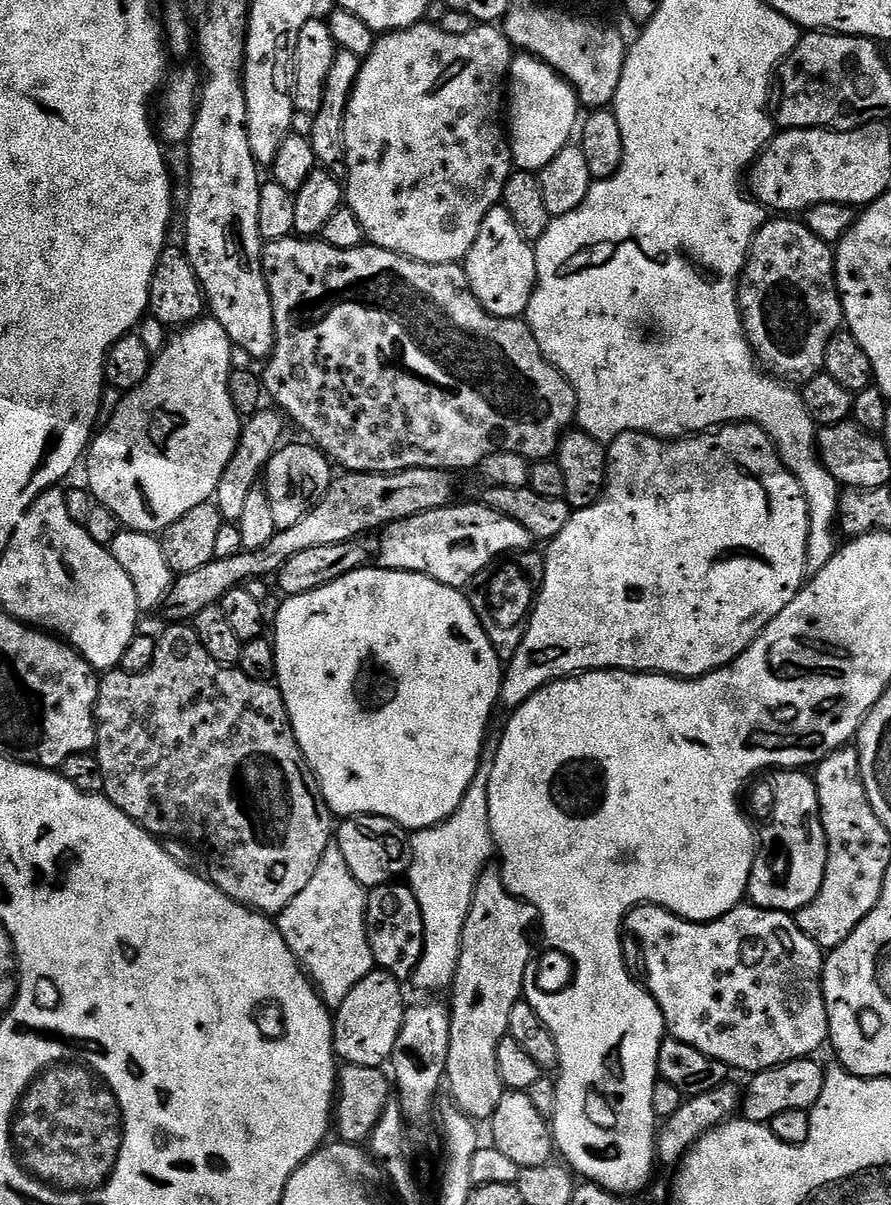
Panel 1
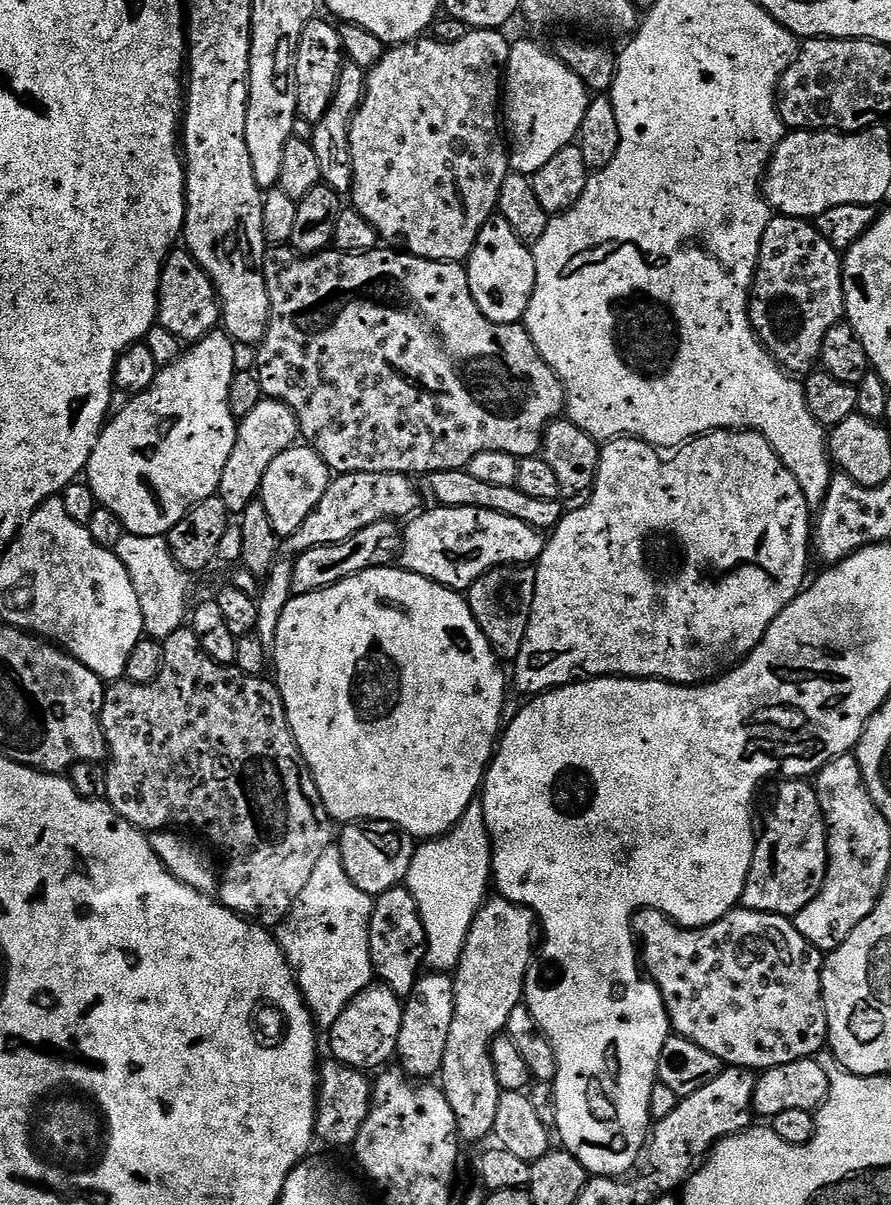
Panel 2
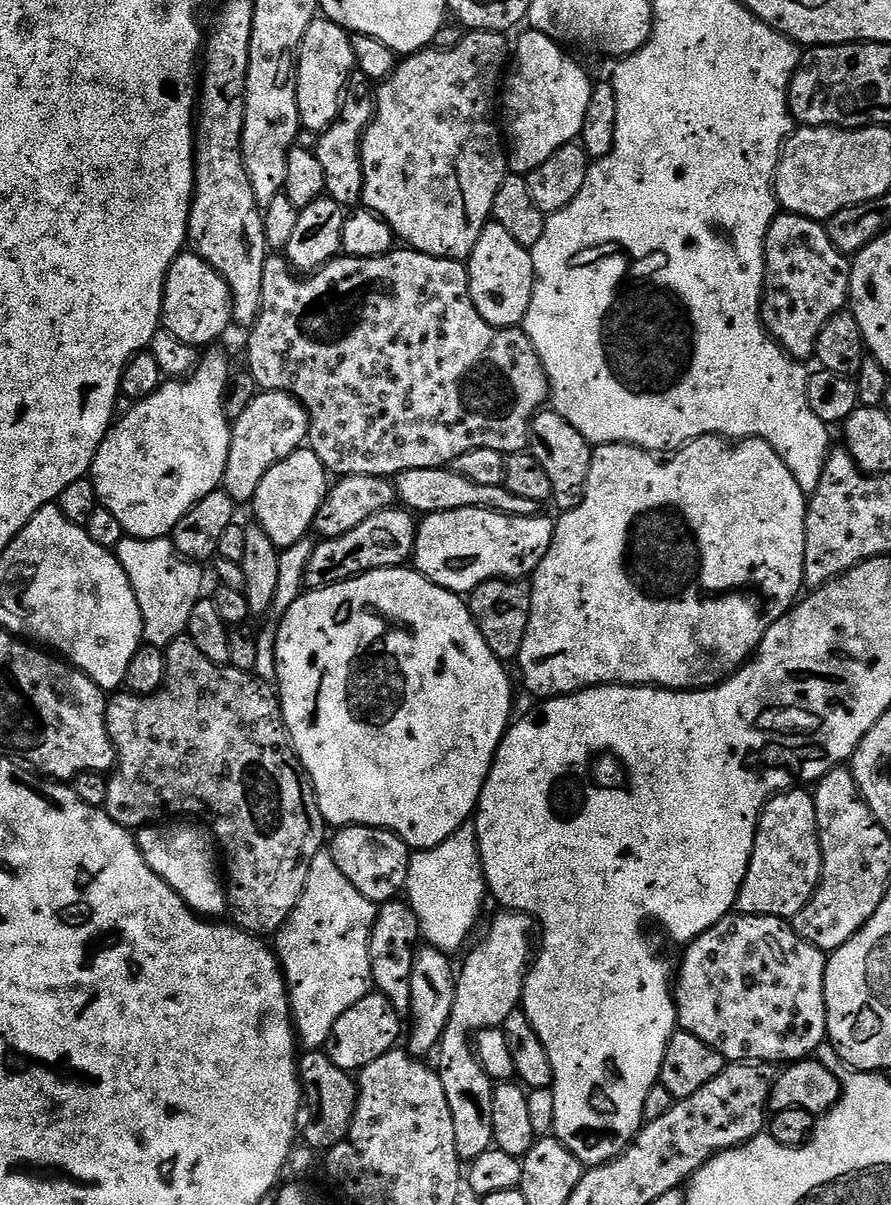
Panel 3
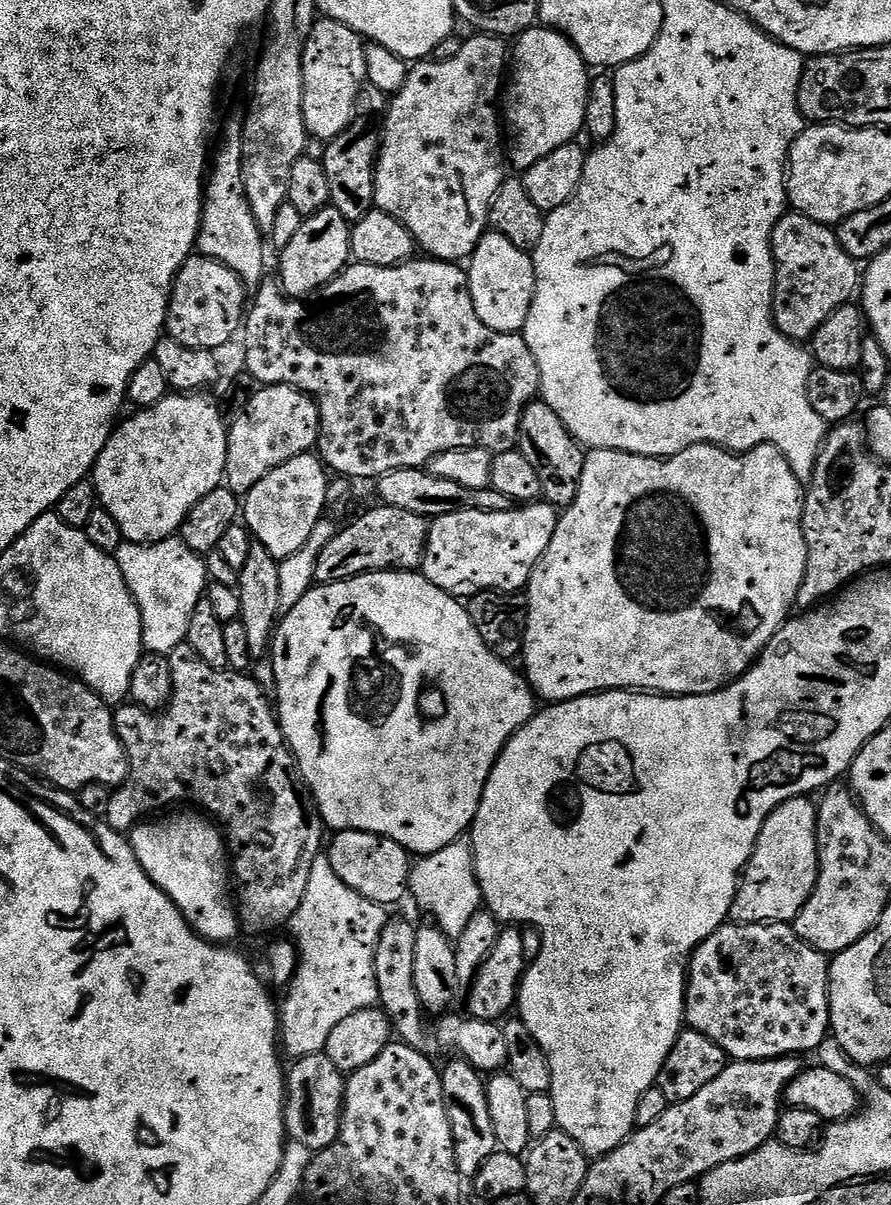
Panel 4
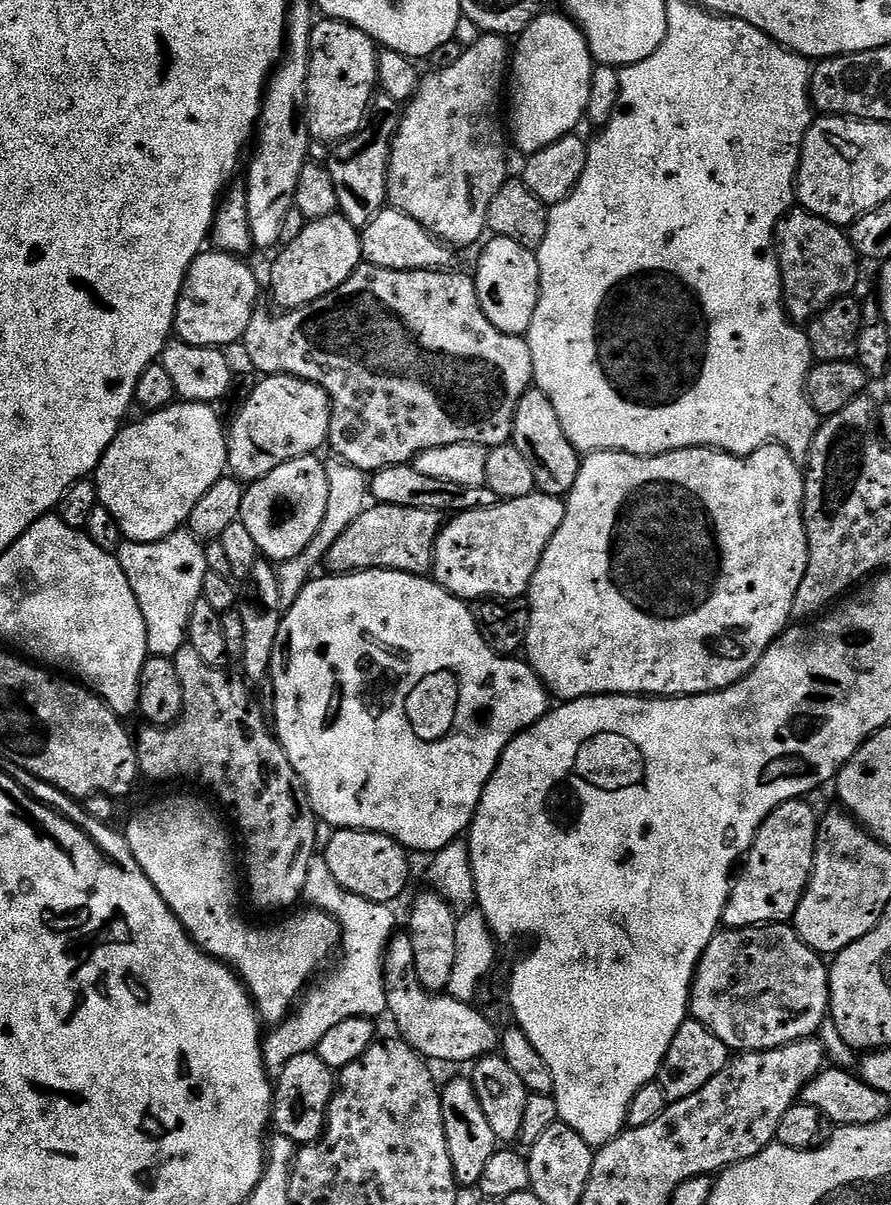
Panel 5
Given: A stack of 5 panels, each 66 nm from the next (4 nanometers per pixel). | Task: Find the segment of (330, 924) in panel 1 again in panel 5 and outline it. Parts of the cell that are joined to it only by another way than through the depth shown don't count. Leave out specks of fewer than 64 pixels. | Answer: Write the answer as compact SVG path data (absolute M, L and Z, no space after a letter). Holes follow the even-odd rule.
M320 854L313 856L310 862L302 896L305 901L312 903L309 905L313 909L338 921L344 957L341 958L340 965L321 984L313 983L307 989L306 995L299 1001L300 1009L298 1004L291 1015L271 1029L269 1036L267 1033L263 1037L264 1066L272 1078L278 1078L291 1060L298 1058L298 1054L315 1052L322 1042L322 1037L331 1028L338 1026L338 1022L363 1016L383 1017L388 1011L384 985L384 955L392 937L398 932L396 916L391 912L393 909L386 904L370 902L358 894L350 894L350 890L338 886L334 874L330 874L330 866L326 866L323 855Z

